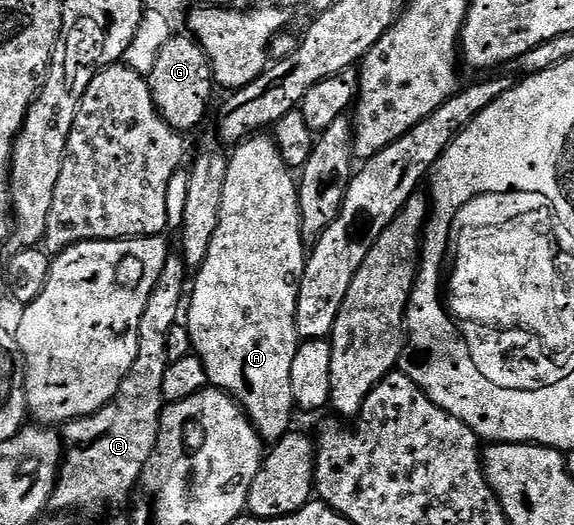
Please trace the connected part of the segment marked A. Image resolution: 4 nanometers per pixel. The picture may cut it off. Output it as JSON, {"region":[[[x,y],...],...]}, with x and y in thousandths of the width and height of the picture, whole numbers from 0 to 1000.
{"region":[[[443,255],[404,284],[395,349],[389,352],[389,392],[382,392],[382,430],[375,436],[375,453],[368,453],[354,507],[341,512],[326,571],[329,642],[336,670],[361,705],[364,731],[397,747],[427,779],[434,802],[462,842],[481,842],[505,821],[509,808],[503,806],[514,787],[507,690],[514,690],[521,653],[517,570],[535,493],[517,352],[474,257]]]}

